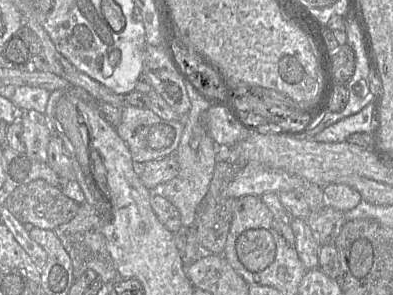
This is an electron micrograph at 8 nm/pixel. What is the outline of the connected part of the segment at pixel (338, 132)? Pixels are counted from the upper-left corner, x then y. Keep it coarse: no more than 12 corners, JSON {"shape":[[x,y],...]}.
{"shape":[[373,105],[341,119],[314,136],[341,143],[372,128]]}

